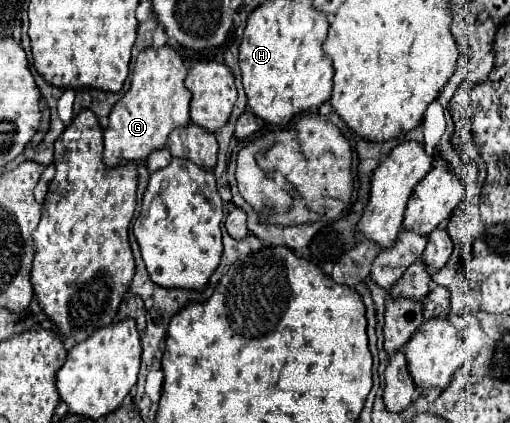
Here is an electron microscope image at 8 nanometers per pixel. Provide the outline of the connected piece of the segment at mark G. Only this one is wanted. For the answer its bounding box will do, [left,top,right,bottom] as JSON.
[102,45,190,167]

